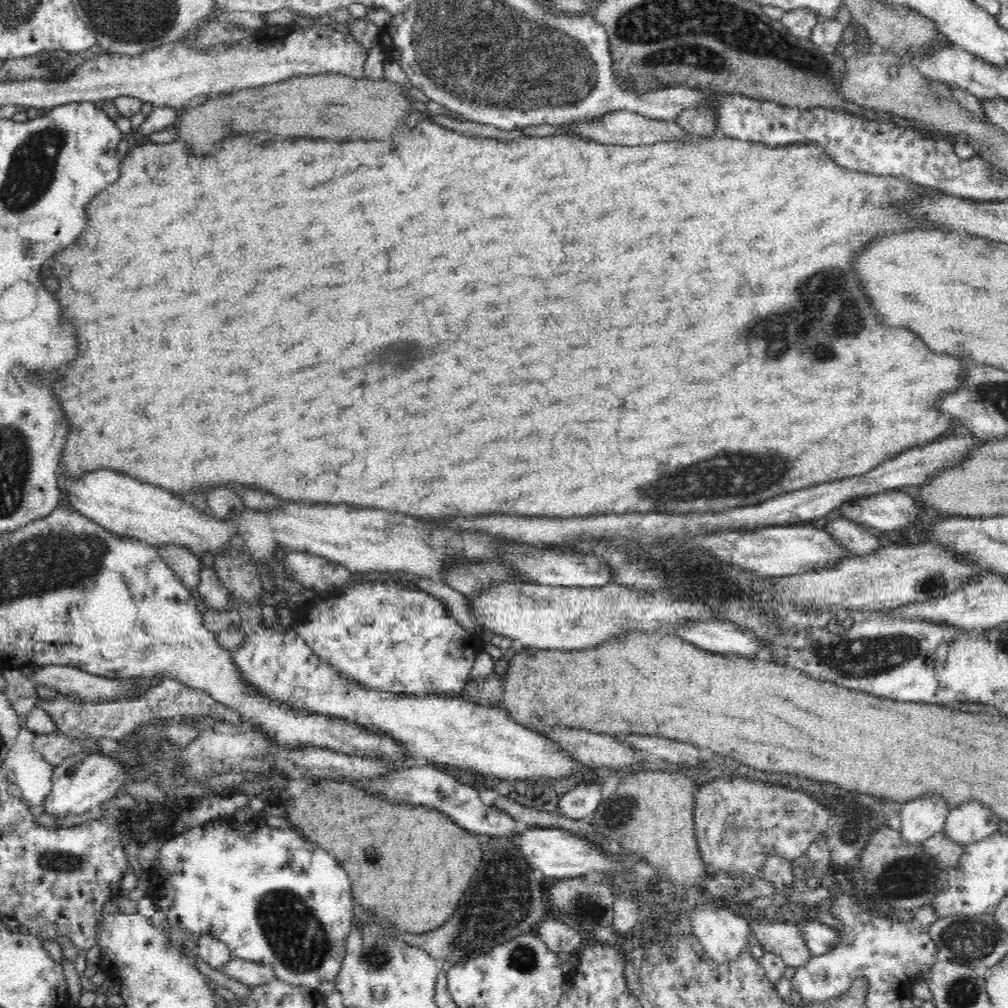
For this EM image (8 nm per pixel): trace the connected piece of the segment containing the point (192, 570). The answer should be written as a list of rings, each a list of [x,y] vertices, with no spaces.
[[[166,546],[159,548],[162,561],[175,573],[188,591],[199,590],[202,567],[205,563],[186,548]]]

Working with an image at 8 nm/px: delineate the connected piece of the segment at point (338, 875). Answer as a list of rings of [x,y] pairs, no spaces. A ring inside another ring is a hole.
[[[233,816],[222,820],[212,820],[192,828],[190,831],[177,835],[159,850],[157,865],[148,870],[149,895],[161,910],[174,930],[187,929],[193,933],[209,932],[228,945],[231,958],[239,958],[260,965],[270,965],[274,969],[274,976],[282,982],[292,986],[303,986],[317,989],[322,982],[334,982],[343,965],[346,954],[346,943],[354,926],[355,902],[351,893],[351,882],[347,872],[341,867],[338,859],[328,851],[316,846],[293,827],[275,828],[270,827],[266,820],[258,820],[247,824],[236,821]]]

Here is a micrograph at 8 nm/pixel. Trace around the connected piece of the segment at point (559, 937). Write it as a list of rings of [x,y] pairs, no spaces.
[[[542,920],[536,926],[535,933],[552,952],[560,957],[568,956],[570,953],[578,954],[584,946],[584,936],[562,920]]]

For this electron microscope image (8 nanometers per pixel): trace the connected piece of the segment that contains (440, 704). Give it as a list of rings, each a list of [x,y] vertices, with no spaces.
[[[291,626],[285,629],[286,632],[280,636],[268,630],[268,628],[260,627],[256,632],[250,633],[246,636],[243,646],[240,647],[236,652],[233,653],[234,663],[238,665],[238,669],[244,673],[245,680],[247,680],[262,696],[269,696],[270,698],[277,698],[278,700],[283,700],[287,702],[290,706],[294,708],[305,708],[312,712],[317,712],[318,714],[326,714],[337,716],[338,718],[343,718],[344,720],[351,720],[352,722],[357,722],[366,728],[377,728],[390,736],[393,736],[401,745],[407,750],[409,757],[425,758],[428,762],[432,761],[436,764],[443,764],[446,767],[457,768],[458,770],[467,770],[470,772],[476,772],[479,776],[488,776],[488,778],[516,781],[516,782],[529,782],[535,783],[539,780],[554,780],[558,778],[569,778],[572,776],[578,776],[580,772],[586,772],[586,768],[590,768],[582,764],[579,760],[576,760],[573,756],[570,756],[567,752],[564,752],[555,742],[552,742],[549,738],[546,738],[544,734],[526,729],[522,725],[515,723],[504,710],[502,706],[499,705],[488,705],[488,704],[478,704],[472,701],[467,701],[464,697],[454,697],[454,696],[424,696],[418,697],[417,695],[406,695],[398,694],[384,691],[374,691],[362,687],[362,685],[355,683],[354,681],[347,680],[339,675],[334,668],[331,668],[328,664],[324,663],[324,660],[320,659],[318,655],[310,650],[310,647],[304,643],[304,640],[298,636],[298,633],[294,632]]]

